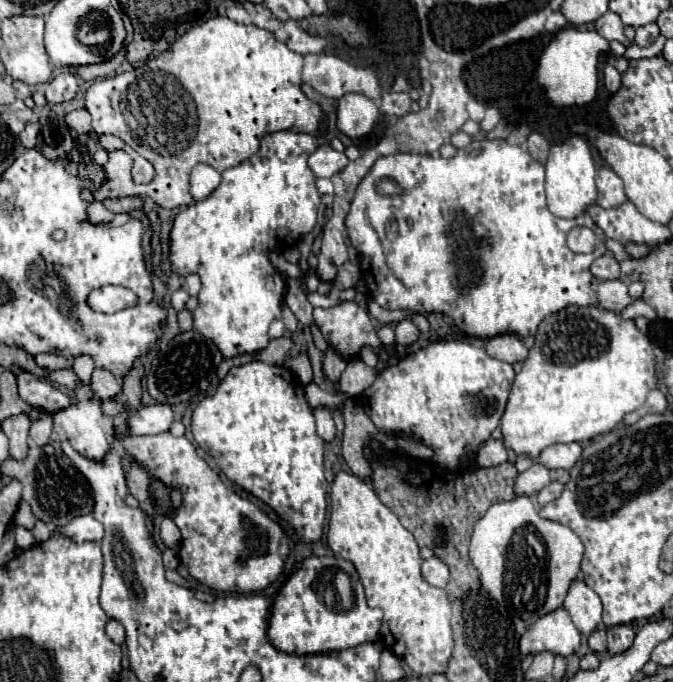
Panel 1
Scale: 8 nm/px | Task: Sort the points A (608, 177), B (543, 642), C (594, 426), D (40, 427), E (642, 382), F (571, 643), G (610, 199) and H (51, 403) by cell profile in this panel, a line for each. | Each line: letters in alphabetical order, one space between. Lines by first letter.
A G
B F
C E
D
H

